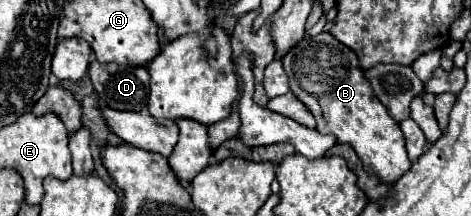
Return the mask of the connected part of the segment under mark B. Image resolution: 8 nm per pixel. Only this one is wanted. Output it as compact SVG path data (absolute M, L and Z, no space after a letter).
M320 33L316 37L304 37L284 55L282 63L290 77L292 93L270 99L268 109L306 127L314 127L316 119L316 129L320 133L334 135L338 143L348 143L364 163L364 169L368 169L368 173L376 173L376 177L380 177L380 181L388 181L388 185L394 185L410 169L404 135L372 93L372 87L368 87L352 49L340 45L340 41L330 33Z

